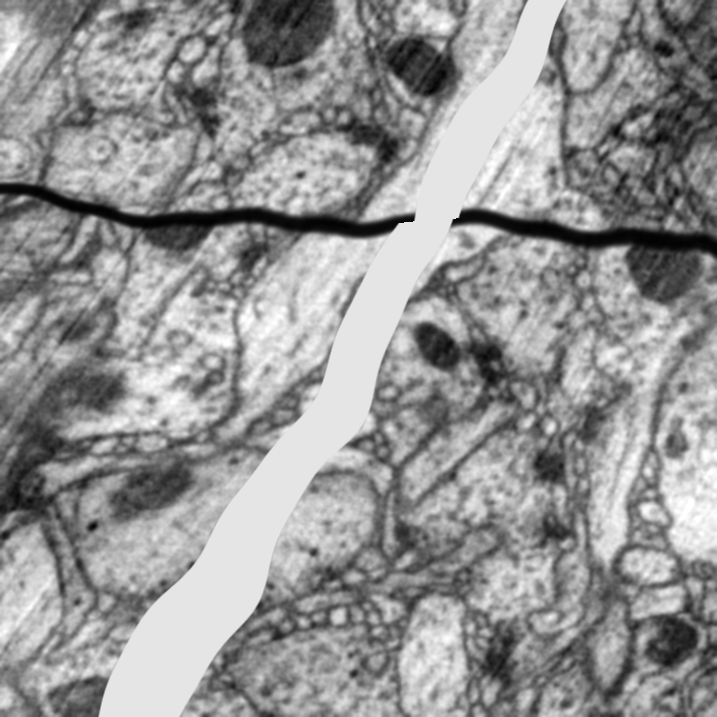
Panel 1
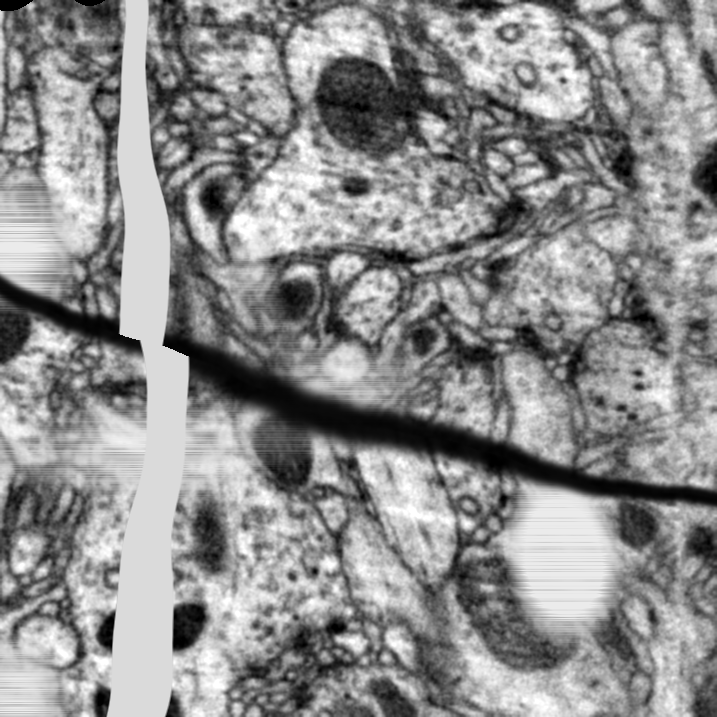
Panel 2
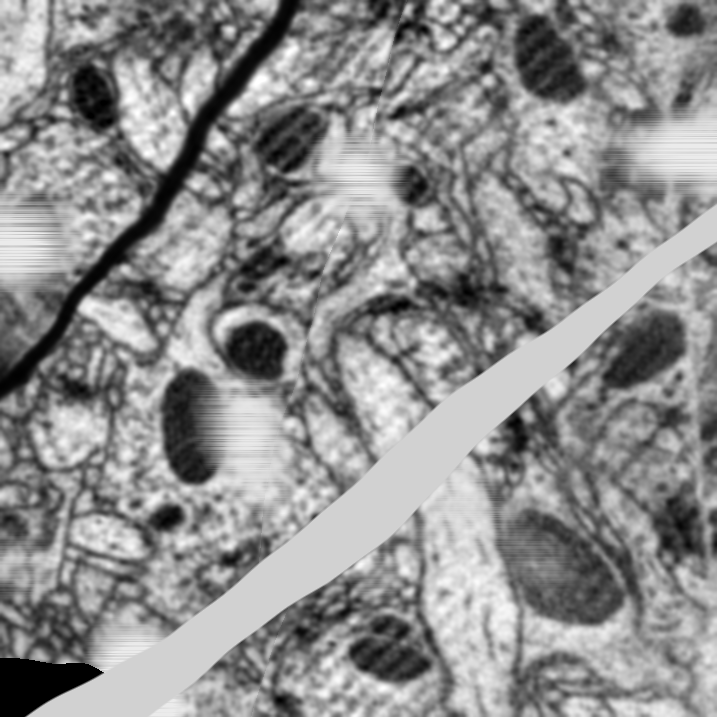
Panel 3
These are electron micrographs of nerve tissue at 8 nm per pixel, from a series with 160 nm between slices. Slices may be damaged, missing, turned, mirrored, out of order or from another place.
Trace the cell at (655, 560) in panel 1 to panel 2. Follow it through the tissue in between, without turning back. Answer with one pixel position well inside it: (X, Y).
(46, 640)

